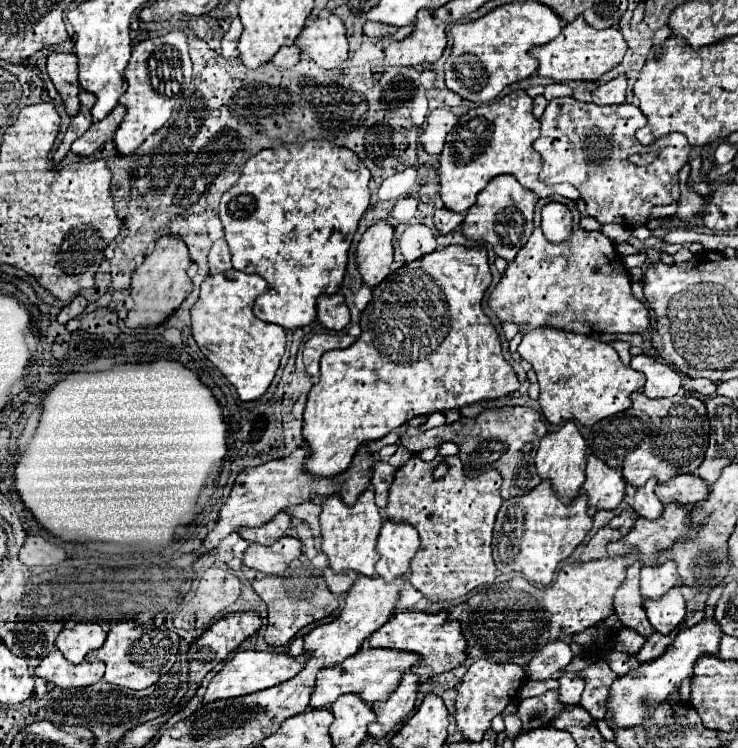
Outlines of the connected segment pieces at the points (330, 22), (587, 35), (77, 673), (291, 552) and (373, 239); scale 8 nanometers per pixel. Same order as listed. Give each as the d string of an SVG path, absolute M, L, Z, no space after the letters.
M335 14L317 18L311 26L305 26L295 44L321 68L337 68L347 60L345 26Z
M575 18L573 22L565 24L565 28L561 30L561 34L555 40L529 50L529 54L533 54L533 58L539 60L537 74L553 78L557 82L597 80L605 72L615 68L623 60L625 52L627 52L627 42L623 40L623 34L619 30L615 30L615 28L595 30L593 26L585 24L581 18Z
M53 650L49 656L45 656L41 664L35 668L37 676L61 688L79 688L95 684L103 678L103 672L105 664L101 660L95 662L83 660L81 664L73 664L65 660L65 656L59 650Z
M283 536L271 546L251 544L245 552L243 564L263 574L285 574L289 564L301 556L301 540Z
M379 220L373 226L369 226L359 240L357 264L363 282L367 282L371 288L377 286L391 272L393 236L395 228L385 220Z

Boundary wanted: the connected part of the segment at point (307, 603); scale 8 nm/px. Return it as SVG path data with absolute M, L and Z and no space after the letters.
M261 576L253 580L253 590L261 596L269 610L269 624L265 628L265 642L269 646L285 646L307 624L329 616L337 606L337 598L325 588L323 578L277 578Z

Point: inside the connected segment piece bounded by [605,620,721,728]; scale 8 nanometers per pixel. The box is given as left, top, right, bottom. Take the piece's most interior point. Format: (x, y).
(632, 697)

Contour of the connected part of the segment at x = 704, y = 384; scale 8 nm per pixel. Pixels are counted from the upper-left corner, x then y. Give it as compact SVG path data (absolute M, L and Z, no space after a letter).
M683 378L683 386L687 388L687 392L697 392L701 396L713 396L717 388L711 380L705 378Z

